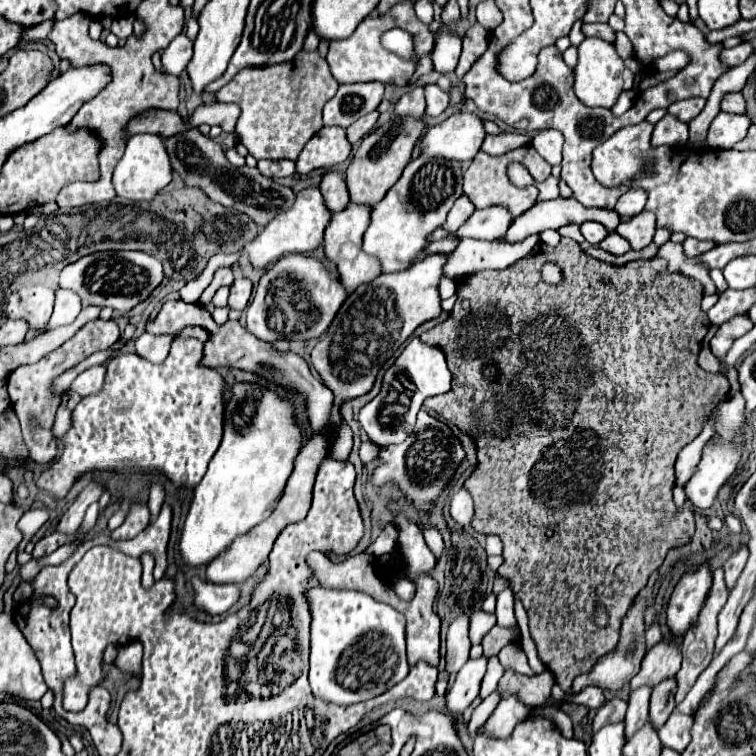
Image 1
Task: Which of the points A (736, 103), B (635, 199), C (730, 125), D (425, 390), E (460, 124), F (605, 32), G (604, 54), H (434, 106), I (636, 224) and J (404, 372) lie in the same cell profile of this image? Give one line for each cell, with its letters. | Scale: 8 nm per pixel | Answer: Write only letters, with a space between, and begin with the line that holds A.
A
B
C
D J
E
F
G
H
I

